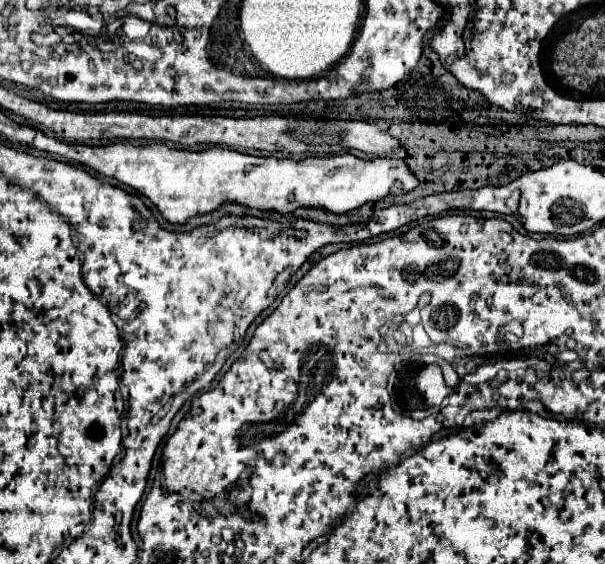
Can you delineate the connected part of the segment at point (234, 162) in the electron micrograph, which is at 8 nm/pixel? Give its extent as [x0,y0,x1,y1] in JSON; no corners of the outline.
[34,132,420,224]

